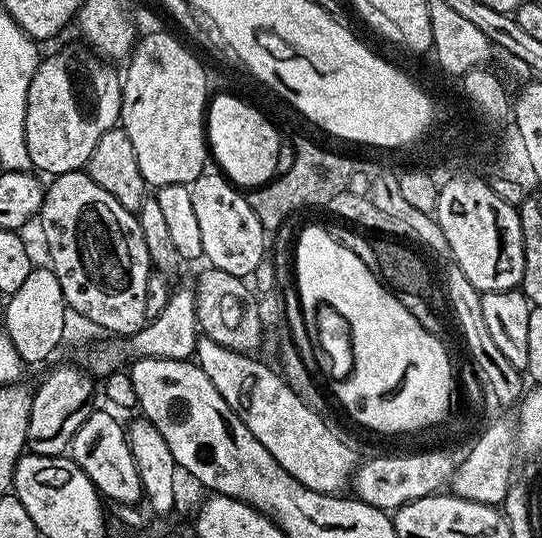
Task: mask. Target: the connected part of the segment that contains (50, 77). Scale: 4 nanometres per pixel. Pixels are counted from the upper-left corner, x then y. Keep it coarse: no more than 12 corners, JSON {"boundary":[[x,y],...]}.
{"boundary":[[91,49],[43,59],[26,100],[41,175],[84,170],[120,121],[121,75]]}

